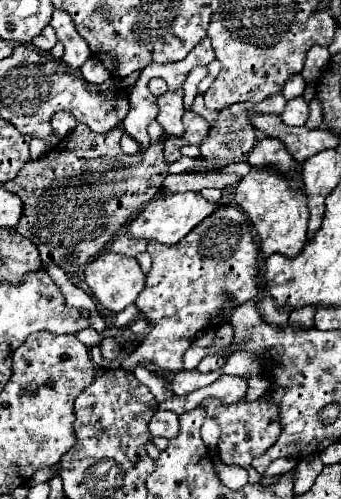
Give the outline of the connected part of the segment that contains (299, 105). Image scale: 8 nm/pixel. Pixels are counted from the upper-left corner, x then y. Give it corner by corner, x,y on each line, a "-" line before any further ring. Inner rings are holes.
303,96
291,98
281,114
281,118
285,120
285,124
289,126
303,126
309,118
309,102

